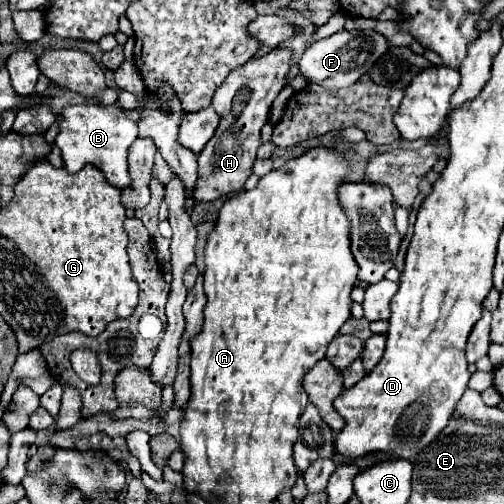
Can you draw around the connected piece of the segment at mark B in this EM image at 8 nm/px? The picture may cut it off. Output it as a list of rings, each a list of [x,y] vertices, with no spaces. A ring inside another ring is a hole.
[[[79,104],[61,110],[61,124],[55,144],[61,148],[63,164],[73,174],[79,172],[85,164],[97,166],[107,182],[119,190],[131,186],[131,174],[127,166],[127,148],[137,138],[137,124],[121,114],[117,106],[95,106],[95,104]]]

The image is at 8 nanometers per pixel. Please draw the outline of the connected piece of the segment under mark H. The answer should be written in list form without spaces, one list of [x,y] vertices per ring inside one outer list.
[[[277,46],[263,58],[251,58],[243,66],[235,68],[227,76],[227,82],[223,82],[223,86],[219,86],[219,90],[215,92],[213,108],[219,114],[221,122],[213,138],[197,156],[199,178],[193,192],[197,202],[209,202],[243,190],[243,184],[251,174],[251,166],[257,156],[257,148],[261,146],[261,128],[263,124],[267,124],[273,100],[287,84],[291,54],[293,52],[289,48]]]

